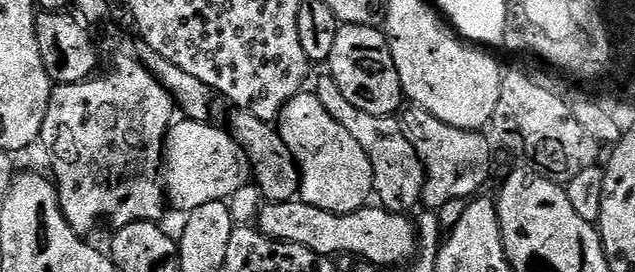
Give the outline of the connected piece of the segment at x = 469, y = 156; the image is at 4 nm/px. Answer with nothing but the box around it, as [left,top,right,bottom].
[399,109,493,211]

